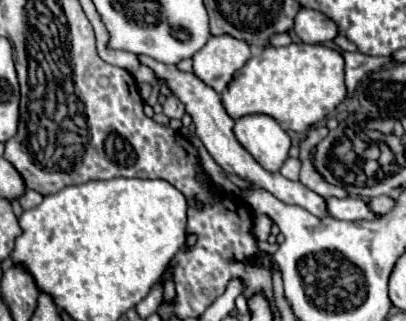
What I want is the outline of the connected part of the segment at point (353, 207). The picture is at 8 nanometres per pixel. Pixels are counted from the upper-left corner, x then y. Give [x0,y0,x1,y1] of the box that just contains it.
[327,196,379,220]

